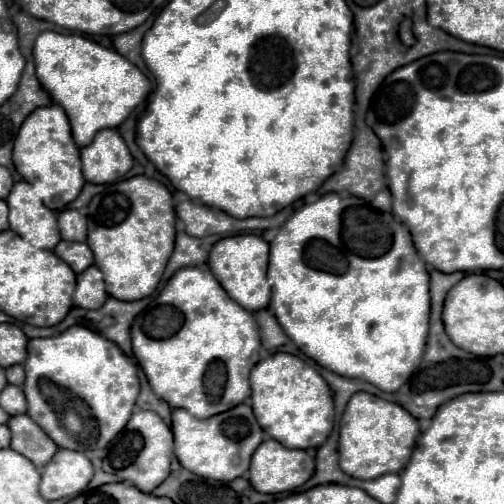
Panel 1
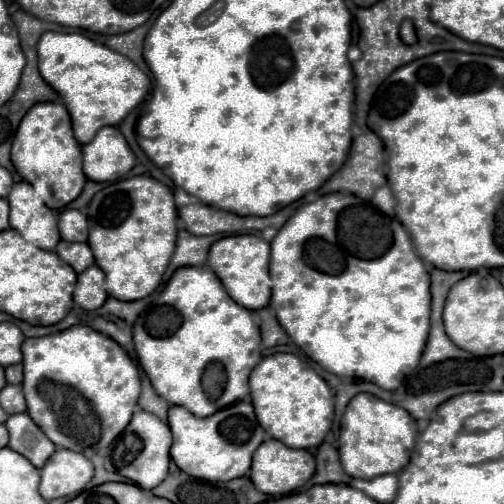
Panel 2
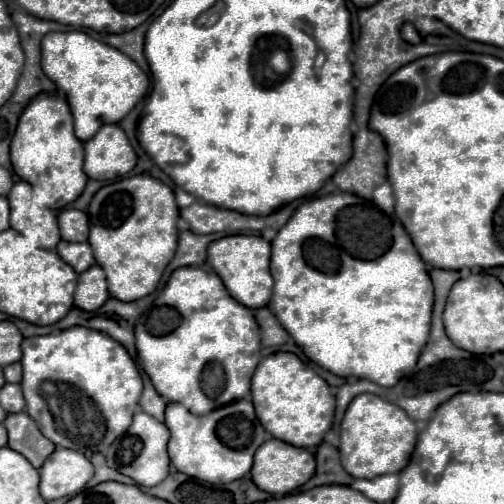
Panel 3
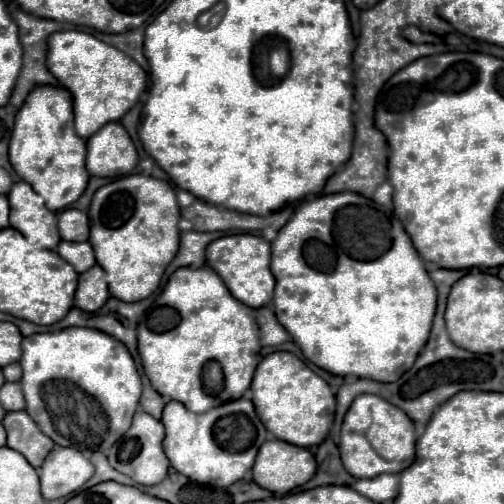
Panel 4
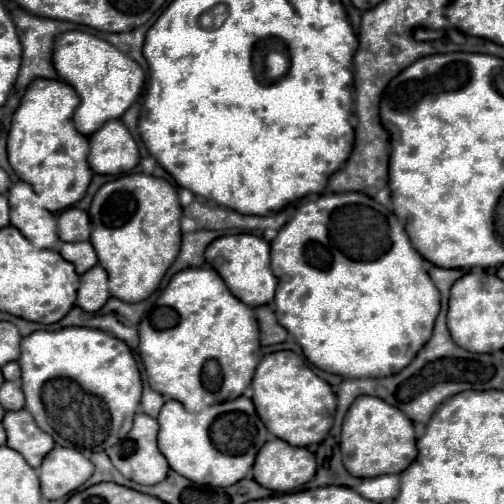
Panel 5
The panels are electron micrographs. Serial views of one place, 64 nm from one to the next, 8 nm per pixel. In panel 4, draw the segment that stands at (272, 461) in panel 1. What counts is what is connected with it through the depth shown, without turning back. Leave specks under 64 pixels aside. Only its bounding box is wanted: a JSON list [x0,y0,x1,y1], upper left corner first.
[252,440,316,494]

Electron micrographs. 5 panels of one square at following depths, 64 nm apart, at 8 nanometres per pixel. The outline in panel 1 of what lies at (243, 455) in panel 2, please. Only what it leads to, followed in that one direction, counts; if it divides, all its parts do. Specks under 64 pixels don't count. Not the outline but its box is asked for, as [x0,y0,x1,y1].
[172,404,264,482]

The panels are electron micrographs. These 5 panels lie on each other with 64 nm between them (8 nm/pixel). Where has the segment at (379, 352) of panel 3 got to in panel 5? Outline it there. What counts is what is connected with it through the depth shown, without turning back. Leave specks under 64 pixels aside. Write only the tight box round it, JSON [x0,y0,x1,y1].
[270,192,440,378]

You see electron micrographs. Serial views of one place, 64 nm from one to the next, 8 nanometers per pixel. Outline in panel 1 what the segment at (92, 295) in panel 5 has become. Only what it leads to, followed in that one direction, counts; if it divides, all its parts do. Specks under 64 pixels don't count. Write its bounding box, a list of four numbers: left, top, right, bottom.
[74,266,108,310]

